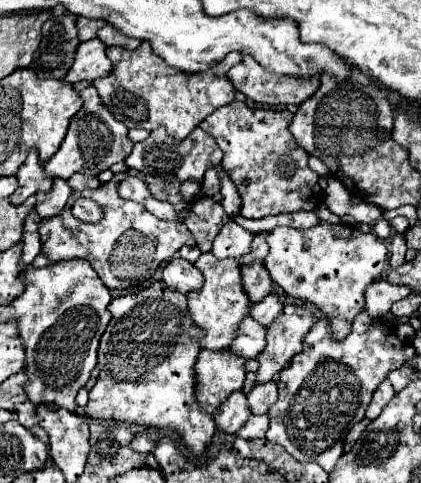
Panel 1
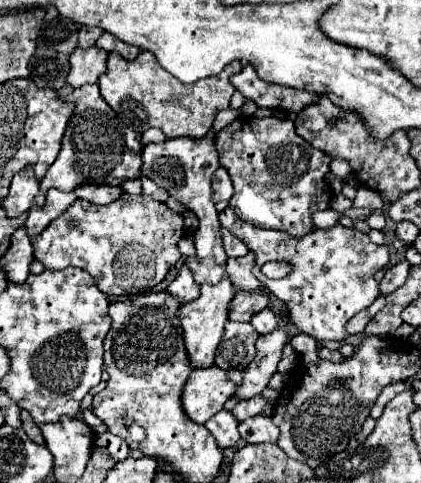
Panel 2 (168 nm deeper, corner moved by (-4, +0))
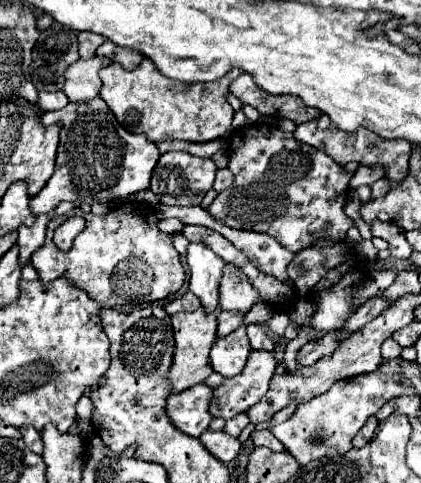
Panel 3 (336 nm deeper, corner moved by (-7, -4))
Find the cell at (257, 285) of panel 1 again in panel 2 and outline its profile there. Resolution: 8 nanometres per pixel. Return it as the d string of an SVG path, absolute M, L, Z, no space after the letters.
M260 288L260 292L238 292L230 306L230 320L250 322L250 318L268 306L268 292Z

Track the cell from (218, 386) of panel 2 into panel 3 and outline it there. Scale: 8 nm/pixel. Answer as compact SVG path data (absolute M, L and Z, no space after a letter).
M197 384L179 394L171 394L167 398L167 416L171 418L171 424L175 424L175 428L179 428L183 434L199 438L211 422L211 396L213 388L205 384Z

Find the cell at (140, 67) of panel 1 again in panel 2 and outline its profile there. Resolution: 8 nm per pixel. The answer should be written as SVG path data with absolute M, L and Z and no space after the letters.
M142 50L136 60L124 60L118 52L110 52L108 72L100 76L98 88L120 120L134 132L144 132L156 126L168 138L202 138L212 128L216 114L230 106L230 96L234 92L230 76L240 70L242 62L234 60L222 70L222 74L218 74L218 86L212 86L212 78L204 78L194 84L180 84L180 80L160 68L156 56L152 56L148 50Z

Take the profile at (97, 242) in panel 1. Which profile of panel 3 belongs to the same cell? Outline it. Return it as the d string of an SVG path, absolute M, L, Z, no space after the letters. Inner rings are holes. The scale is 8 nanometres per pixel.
M125 202L105 216L95 216L91 212L81 212L81 208L73 208L65 216L55 216L49 222L45 246L33 254L31 264L43 282L67 278L73 286L97 300L101 308L149 304L175 294L185 284L185 270L181 266L179 252L171 246L171 238L171 234L163 234L157 228L155 212L139 202ZM71 216L85 218L87 226L73 240L73 248L69 252L61 252L53 244L53 232Z

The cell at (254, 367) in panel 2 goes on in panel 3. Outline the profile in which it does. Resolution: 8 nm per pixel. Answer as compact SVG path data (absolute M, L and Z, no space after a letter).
M251 352L243 372L233 378L225 378L225 382L213 390L209 404L211 416L229 420L257 404L267 394L275 366L277 360L273 352Z

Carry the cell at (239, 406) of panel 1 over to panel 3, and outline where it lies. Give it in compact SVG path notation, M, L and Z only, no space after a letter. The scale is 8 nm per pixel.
M205 430L203 436L199 436L199 440L207 448L207 452L213 454L215 458L219 458L219 462L223 462L223 464L229 464L241 450L239 440L227 436L223 430L217 430L217 432Z

